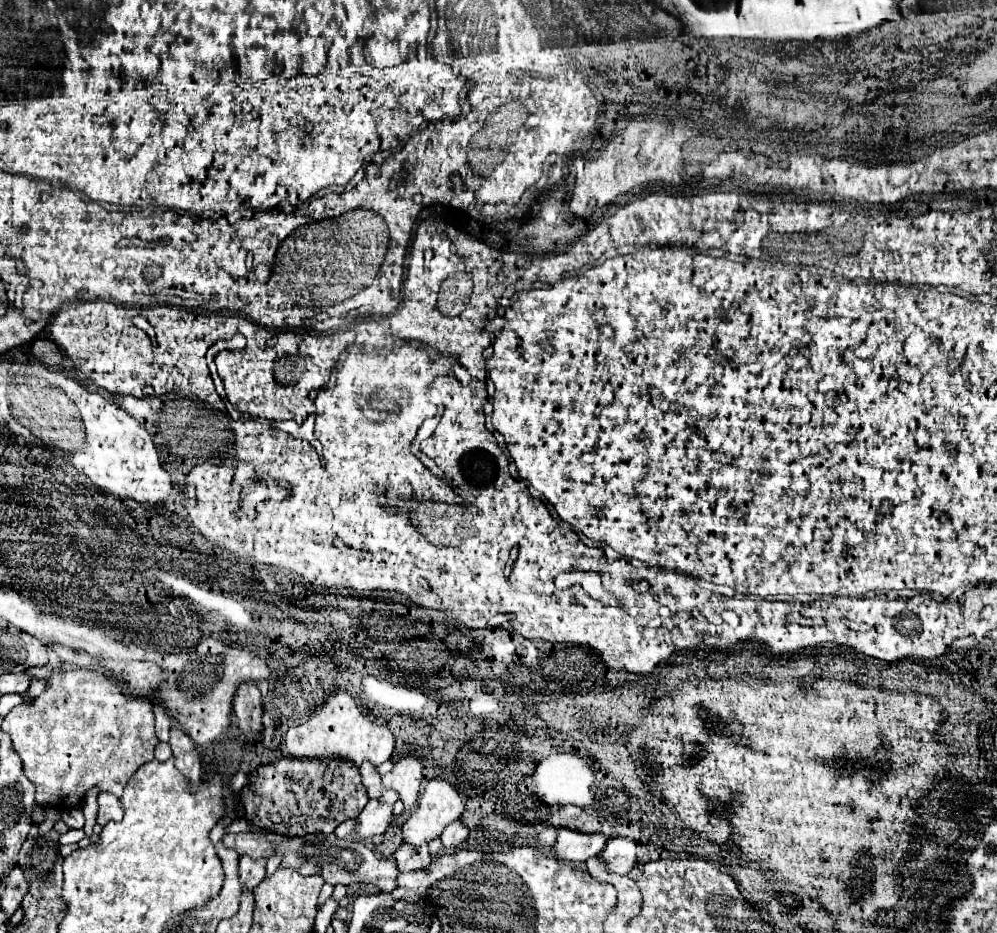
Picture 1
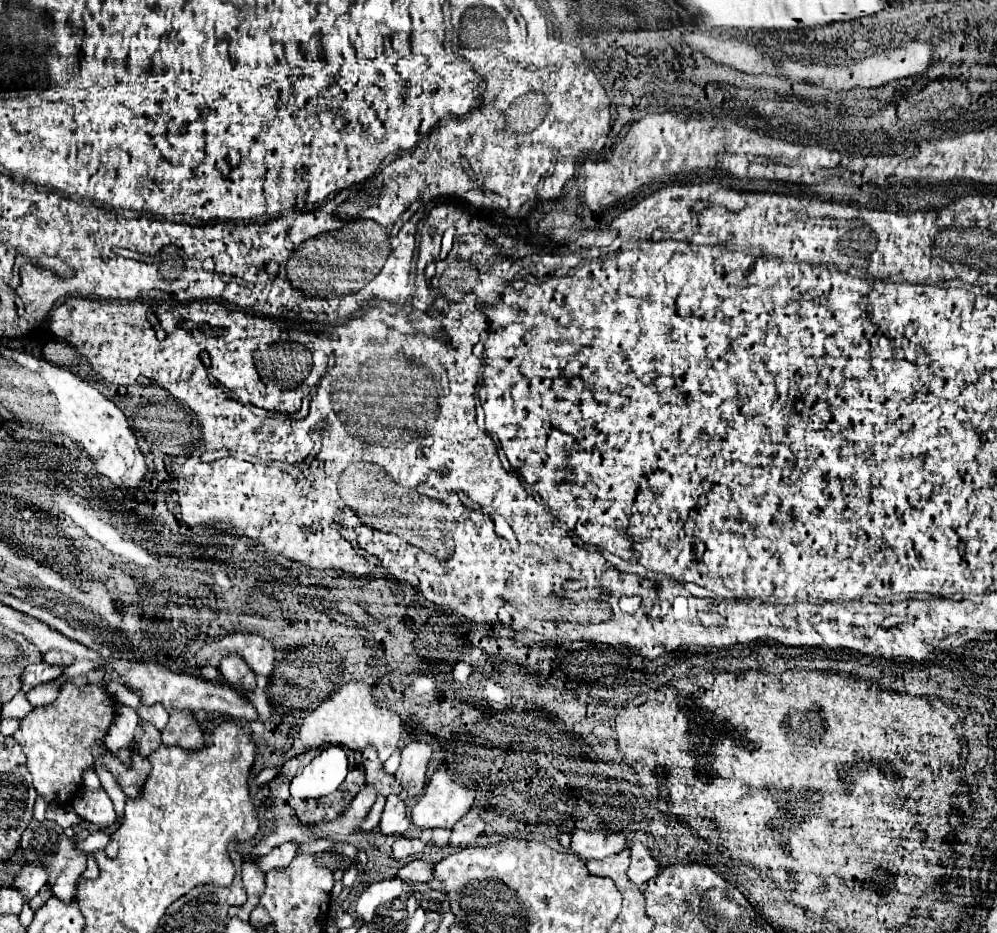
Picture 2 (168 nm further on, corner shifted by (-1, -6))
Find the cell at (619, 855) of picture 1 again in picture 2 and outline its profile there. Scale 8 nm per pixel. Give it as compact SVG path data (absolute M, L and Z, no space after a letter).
M630 843L630 865L628 865L628 879L636 885L648 883L652 877L658 875L660 865L654 861L648 847L642 843Z

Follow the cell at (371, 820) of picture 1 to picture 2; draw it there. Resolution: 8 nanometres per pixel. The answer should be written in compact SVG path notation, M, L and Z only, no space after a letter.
M390 795L386 799L386 807L384 807L384 813L382 813L382 819L380 819L380 833L382 835L400 835L408 829L410 821L408 821L408 815L406 815L406 805L404 801L398 797L398 795Z

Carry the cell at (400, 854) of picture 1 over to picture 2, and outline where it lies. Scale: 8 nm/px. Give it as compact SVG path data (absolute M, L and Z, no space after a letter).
M404 837L404 839L398 839L394 845L392 845L392 857L396 861L406 861L418 853L422 853L426 847L424 841L416 839L416 837Z

